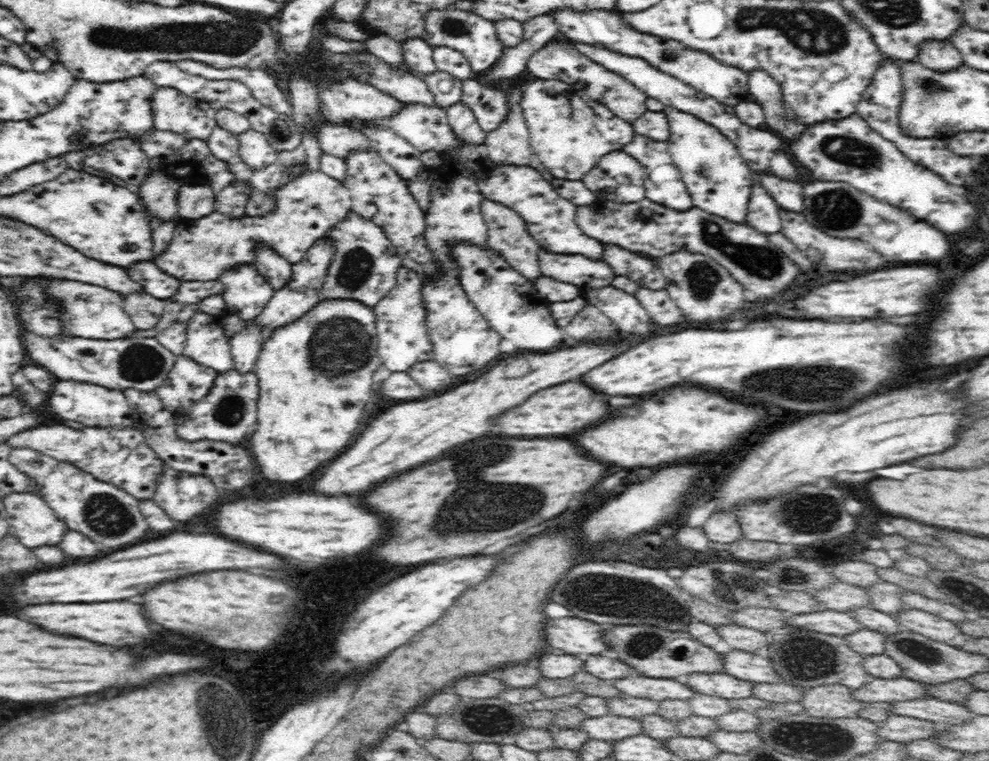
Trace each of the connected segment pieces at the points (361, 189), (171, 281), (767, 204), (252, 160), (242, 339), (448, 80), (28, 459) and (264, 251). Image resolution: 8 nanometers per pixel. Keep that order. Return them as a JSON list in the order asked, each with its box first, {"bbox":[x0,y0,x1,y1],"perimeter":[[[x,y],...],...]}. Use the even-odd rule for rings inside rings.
[{"bbox":[344,149,439,277],"perimeter":[[[373,149],[350,152],[345,161],[347,172],[344,184],[351,193],[351,210],[382,228],[402,256],[402,267],[410,268],[421,276],[435,277],[439,268],[424,238],[425,212],[402,178]]]},{"bbox":[126,260,182,300],"perimeter":[[[154,260],[142,261],[126,267],[128,276],[140,283],[144,291],[158,299],[169,300],[176,296],[182,280],[178,280],[166,272],[160,270]]]},{"bbox":[744,184,784,235],"perimeter":[[[760,184],[753,186],[752,194],[747,206],[747,217],[744,223],[748,227],[765,235],[776,234],[784,228],[780,226],[782,220],[779,217],[780,205],[764,187]]]},{"bbox":[237,128,279,171],"perimeter":[[[250,128],[237,135],[240,161],[252,171],[276,168],[279,152],[266,140],[266,137]]]},{"bbox":[229,321,267,373],"perimeter":[[[247,321],[247,327],[229,340],[234,368],[241,373],[254,372],[263,341],[267,338],[267,332],[260,325]]]},{"bbox":[419,71,464,109],"perimeter":[[[436,71],[429,75],[419,75],[432,92],[435,104],[446,109],[461,100],[462,83],[464,80],[456,78],[447,72]]]},{"bbox":[10,448,148,548],"perimeter":[[[14,448],[10,451],[10,462],[39,487],[39,496],[56,513],[60,520],[68,524],[68,528],[90,536],[94,542],[102,542],[106,548],[122,548],[128,542],[142,540],[148,530],[148,524],[140,514],[139,500],[113,484],[104,484],[94,476],[70,466],[62,464],[54,458],[46,458],[40,452],[30,448]]]},{"bbox":[252,245,293,291],"perimeter":[[[264,245],[255,250],[252,265],[270,283],[274,291],[285,287],[292,276],[293,264],[278,255],[274,249],[264,248]]]}]

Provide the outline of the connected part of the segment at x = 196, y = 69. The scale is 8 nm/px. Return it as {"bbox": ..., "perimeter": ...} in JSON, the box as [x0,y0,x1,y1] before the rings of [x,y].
{"bbox":[175,60,291,114],"perimeter":[[[179,60],[175,62],[182,71],[194,76],[203,76],[208,80],[236,80],[245,84],[264,106],[279,113],[290,114],[291,104],[286,94],[276,84],[276,80],[266,70],[246,70],[246,68],[216,68],[197,60]]]}

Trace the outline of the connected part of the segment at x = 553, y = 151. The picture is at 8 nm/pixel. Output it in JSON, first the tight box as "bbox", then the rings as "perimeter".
{"bbox":[522,80,634,180],"perimeter":[[[534,80],[530,86],[526,86],[522,108],[524,108],[524,118],[530,130],[531,148],[540,162],[544,164],[543,167],[548,168],[547,172],[554,174],[556,178],[580,180],[588,170],[592,170],[592,166],[604,154],[620,150],[634,138],[634,130],[626,120],[618,118],[606,106],[588,98],[586,92],[570,90],[568,84],[558,82],[558,80]]]}

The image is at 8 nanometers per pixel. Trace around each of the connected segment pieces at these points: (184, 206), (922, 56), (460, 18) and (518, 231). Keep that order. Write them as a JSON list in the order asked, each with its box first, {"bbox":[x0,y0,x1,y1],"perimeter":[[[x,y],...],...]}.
[{"bbox":[178,183,215,219],"perimeter":[[[190,183],[178,194],[178,216],[184,219],[200,219],[215,211],[215,196],[207,185]]]},{"bbox":[916,39,963,71],"perimeter":[[[950,39],[925,40],[916,59],[922,66],[934,71],[949,71],[963,64],[962,55]]]},{"bbox":[422,8,504,74],"perimeter":[[[452,8],[432,10],[425,14],[425,35],[422,39],[432,47],[447,46],[461,52],[470,63],[471,70],[477,74],[492,67],[501,58],[504,48],[496,38],[496,28],[492,22],[472,11]]]},{"bbox":[480,196,540,280],"perimeter":[[[483,196],[480,203],[480,212],[484,217],[486,225],[488,226],[488,244],[506,261],[510,263],[510,266],[517,270],[522,276],[527,279],[534,280],[534,278],[540,278],[540,269],[538,266],[538,252],[540,252],[540,246],[538,242],[526,232],[526,224],[522,220],[522,217],[510,207],[506,207],[504,203],[498,203],[492,199],[488,199]]]}]

